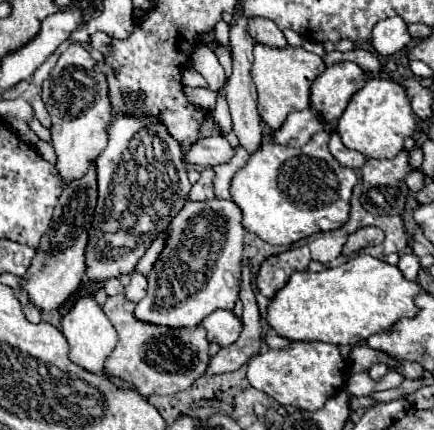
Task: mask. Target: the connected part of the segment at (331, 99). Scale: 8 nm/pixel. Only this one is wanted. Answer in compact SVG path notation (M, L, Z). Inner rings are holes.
M350 61L330 65L312 85L310 107L318 109L324 119L332 121L342 115L350 97L368 83L366 71Z

